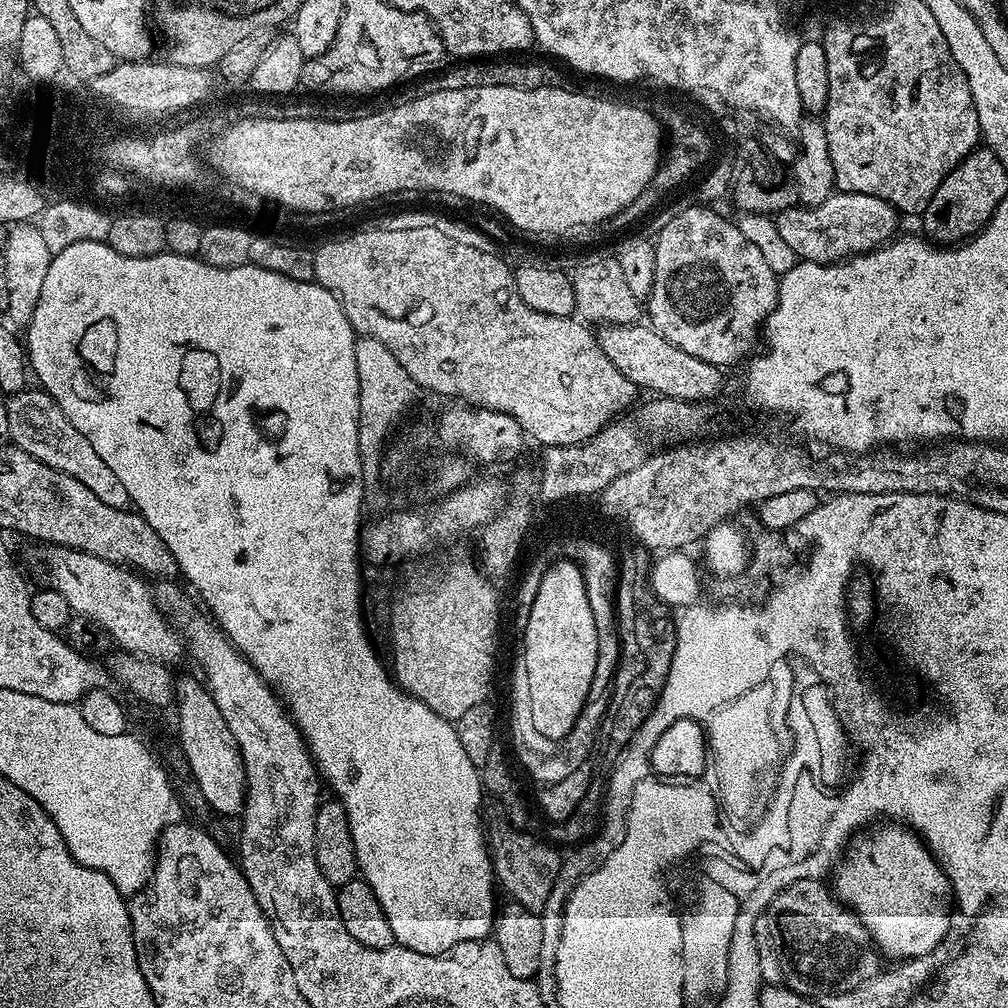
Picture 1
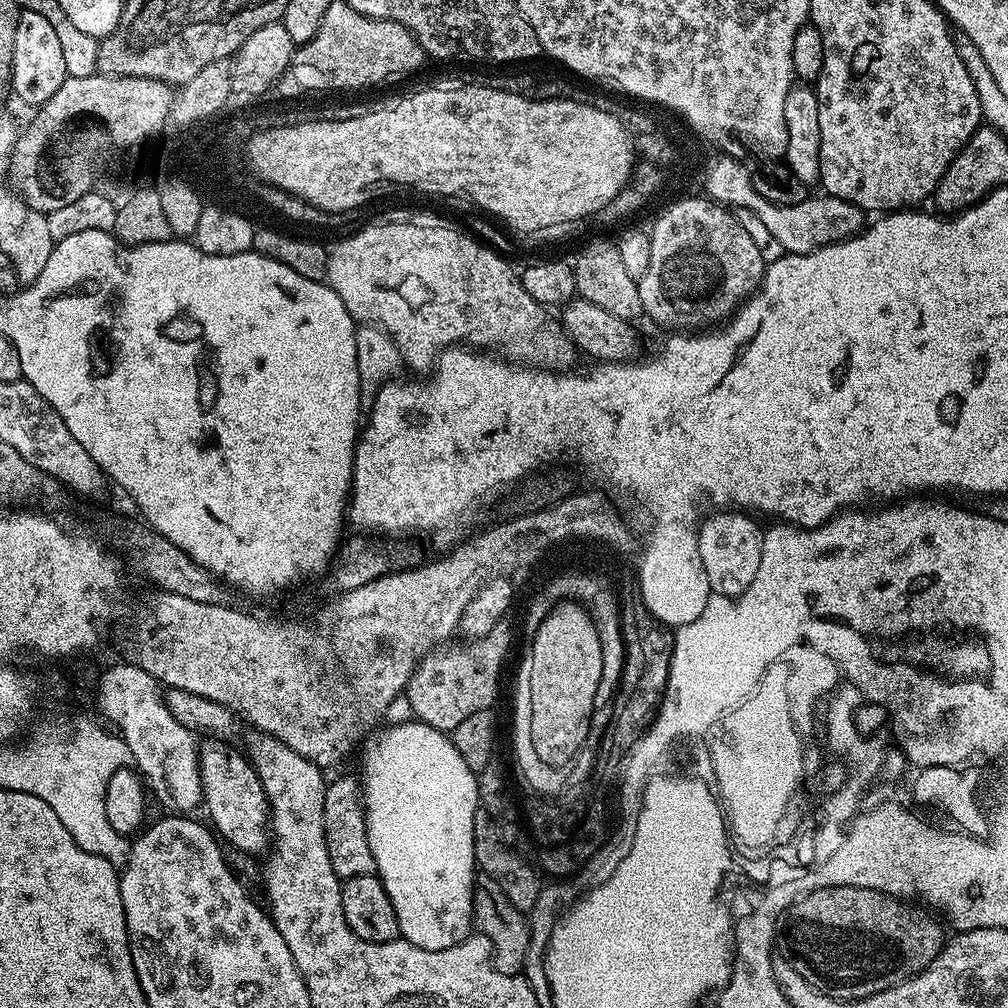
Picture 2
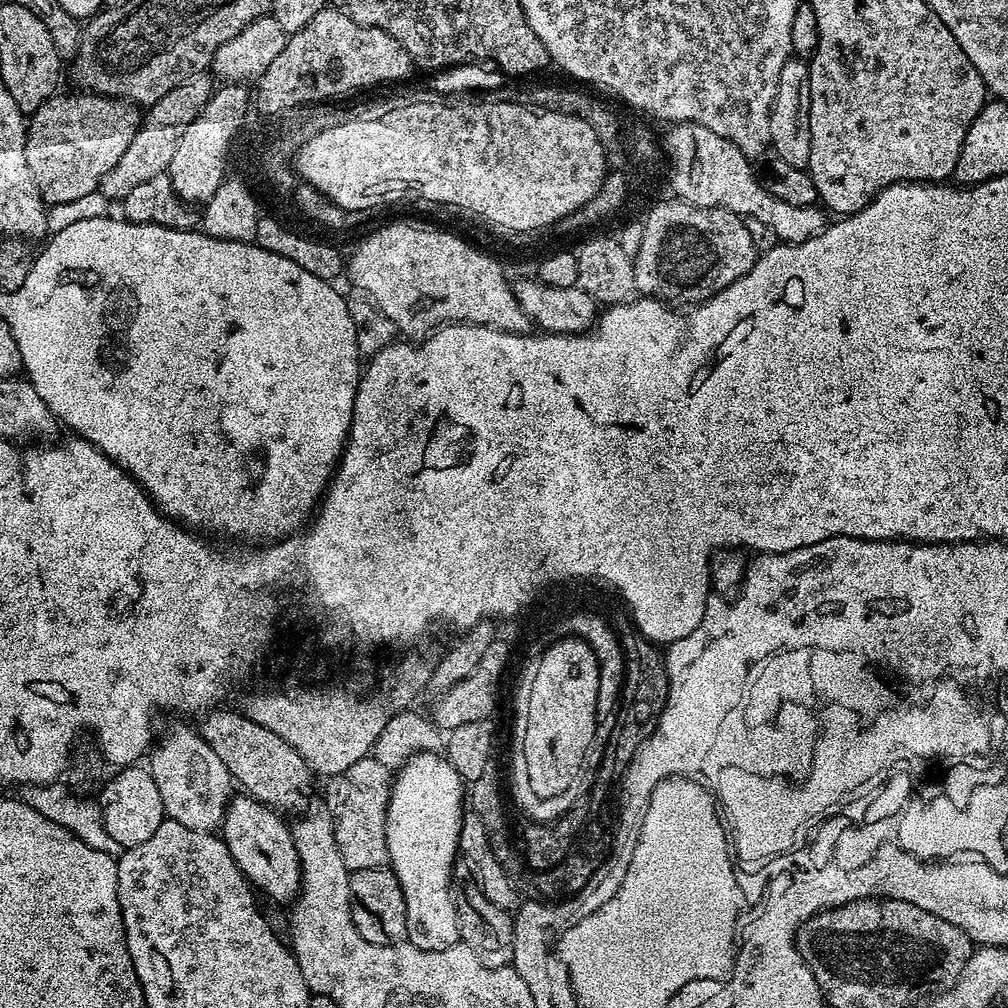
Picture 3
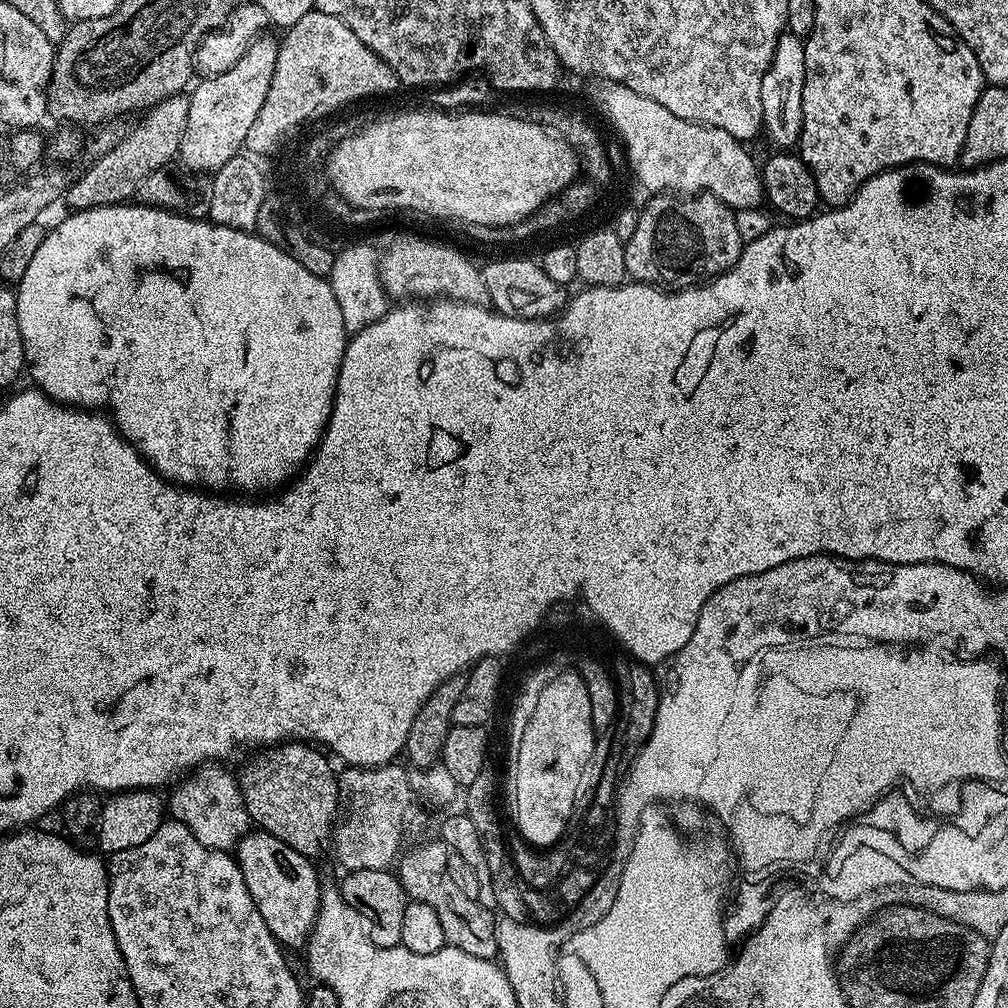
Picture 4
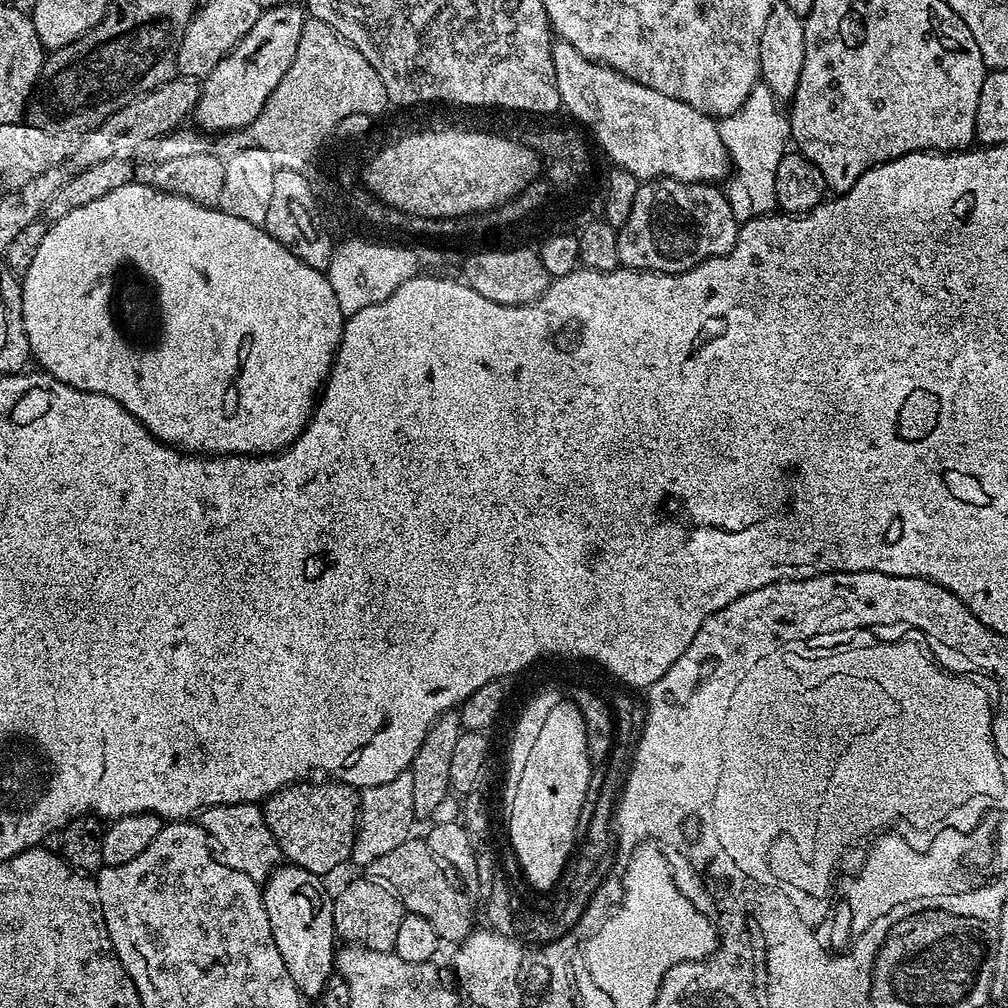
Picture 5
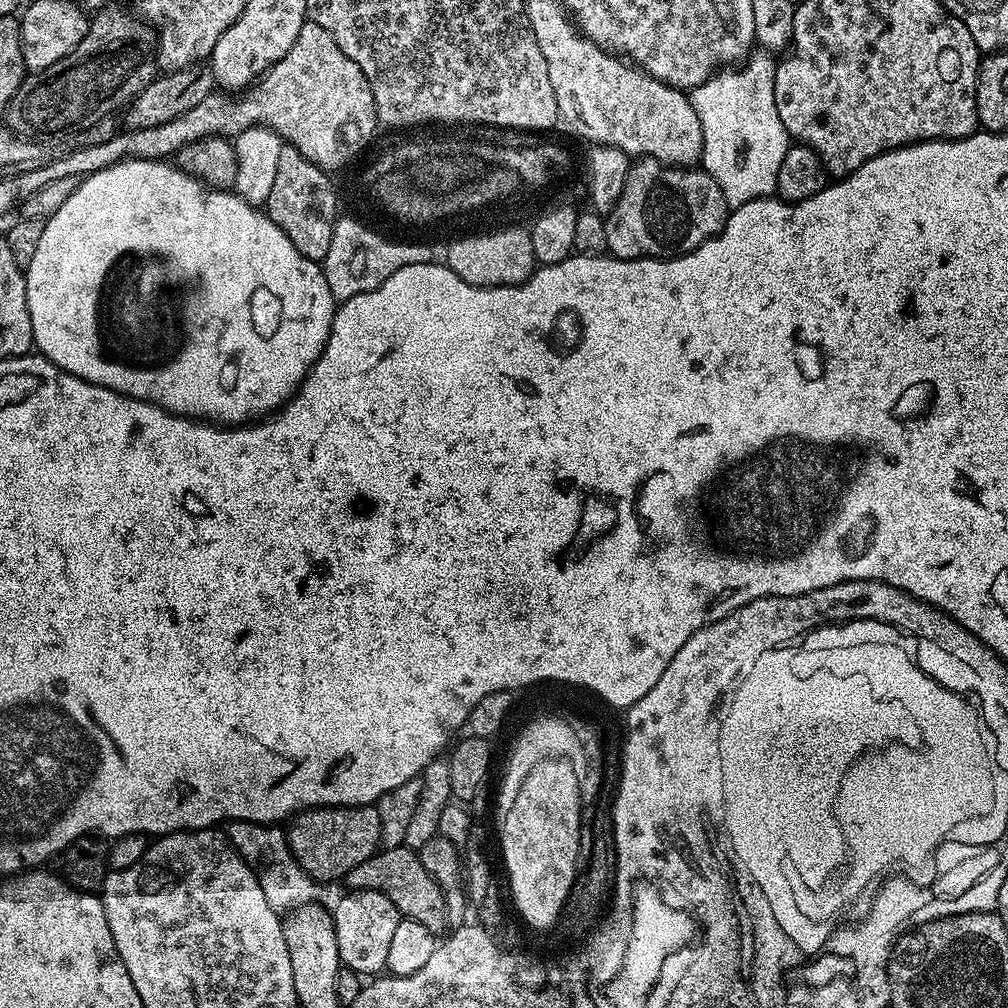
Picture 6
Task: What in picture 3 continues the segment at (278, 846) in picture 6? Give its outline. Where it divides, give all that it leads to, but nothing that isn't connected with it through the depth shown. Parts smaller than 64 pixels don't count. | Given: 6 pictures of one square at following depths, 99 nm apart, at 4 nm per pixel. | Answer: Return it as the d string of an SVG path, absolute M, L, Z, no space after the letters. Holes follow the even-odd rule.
M193 727L170 729L162 742L151 749L147 760L146 767L158 786L167 819L182 822L182 826L190 826L190 830L199 832L215 833L223 825L228 801L234 792L234 781L226 770L226 762L214 754Z

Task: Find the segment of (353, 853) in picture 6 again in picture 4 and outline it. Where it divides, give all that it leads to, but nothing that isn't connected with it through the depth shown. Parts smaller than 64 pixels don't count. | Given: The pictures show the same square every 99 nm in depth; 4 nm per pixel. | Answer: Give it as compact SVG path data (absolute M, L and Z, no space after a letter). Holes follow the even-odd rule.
M285 742L261 752L238 776L249 821L286 846L294 846L298 854L316 858L324 843L329 843L338 819L340 782L337 773L332 773L333 761L319 747L304 742Z

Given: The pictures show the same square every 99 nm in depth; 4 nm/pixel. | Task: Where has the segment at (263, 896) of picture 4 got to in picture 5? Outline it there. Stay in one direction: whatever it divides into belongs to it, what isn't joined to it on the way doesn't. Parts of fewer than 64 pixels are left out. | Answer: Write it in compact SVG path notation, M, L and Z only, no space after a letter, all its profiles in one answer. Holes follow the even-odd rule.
M281 863L263 881L262 891L266 918L270 918L270 934L274 934L274 946L282 954L282 962L294 978L294 986L301 997L318 998L326 982L334 974L335 949L338 944L334 914L333 893L324 889L325 881L319 876L302 870L296 864Z

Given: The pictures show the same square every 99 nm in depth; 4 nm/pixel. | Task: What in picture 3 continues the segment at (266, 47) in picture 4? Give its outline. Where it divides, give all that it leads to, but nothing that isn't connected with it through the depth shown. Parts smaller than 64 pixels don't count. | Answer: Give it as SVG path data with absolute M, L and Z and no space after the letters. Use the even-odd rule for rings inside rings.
M228 82L217 87L211 97L189 126L185 128L174 158L168 166L168 177L181 200L189 206L203 206L218 190L218 186L226 178L226 170L230 168L230 153L233 151L235 136L244 124L244 115L250 112L250 92L243 83Z

